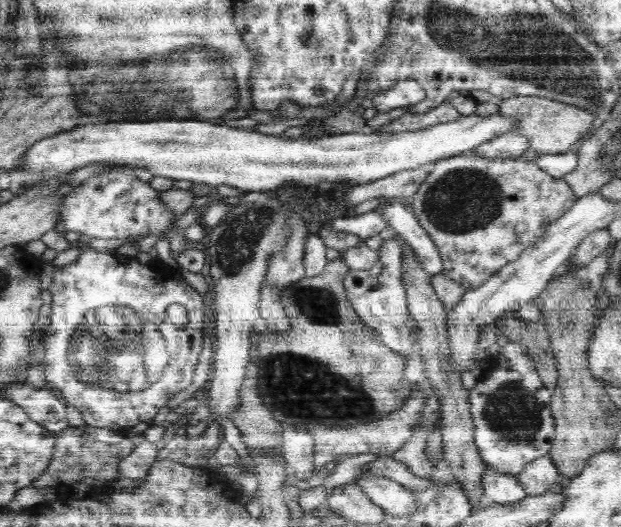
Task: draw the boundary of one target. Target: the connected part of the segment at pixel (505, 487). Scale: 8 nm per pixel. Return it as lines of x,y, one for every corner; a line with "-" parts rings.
485,469
482,475
483,497
485,503
513,505
525,499
528,494
518,477

